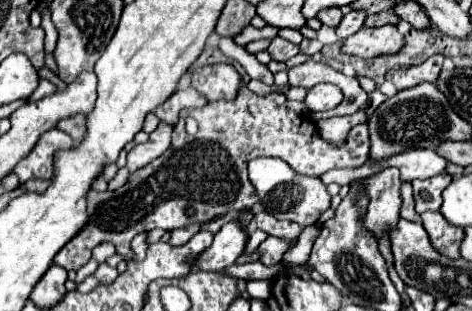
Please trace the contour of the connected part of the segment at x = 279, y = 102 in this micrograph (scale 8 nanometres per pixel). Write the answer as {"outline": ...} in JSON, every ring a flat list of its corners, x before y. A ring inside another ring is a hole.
{"outline":[[242,85,232,101,214,101,200,109,184,109,172,131,172,145,166,149,166,153,132,173,124,187,104,193,90,189,90,221,68,245,64,245,64,249,60,249,54,263,66,271,78,271,84,263,88,263,92,249,104,241,112,241,116,251,130,261,130,241,138,233,156,227,174,231,192,223,208,223,226,213,238,215,244,209,252,209,260,199,248,181,246,165,258,155,280,157,300,175,322,177,326,171,336,167,364,165,368,153,370,137,366,123,352,127,344,145,336,147,320,137,316,123,310,117,288,109,282,93,274,91,260,97],[186,115,198,121,196,135,186,133]]}

